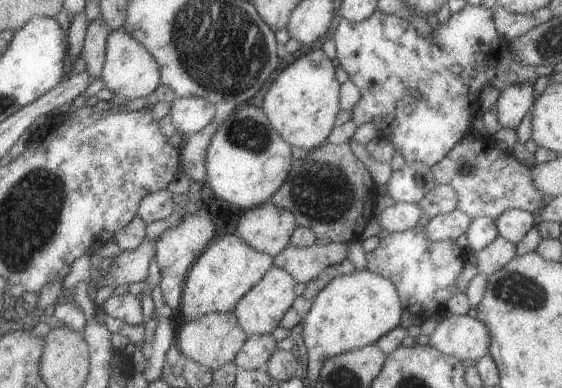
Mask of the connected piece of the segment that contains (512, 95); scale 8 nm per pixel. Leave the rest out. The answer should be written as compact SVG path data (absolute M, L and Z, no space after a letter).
M531 82L512 84L499 92L497 120L503 128L516 131L536 101L534 85Z

